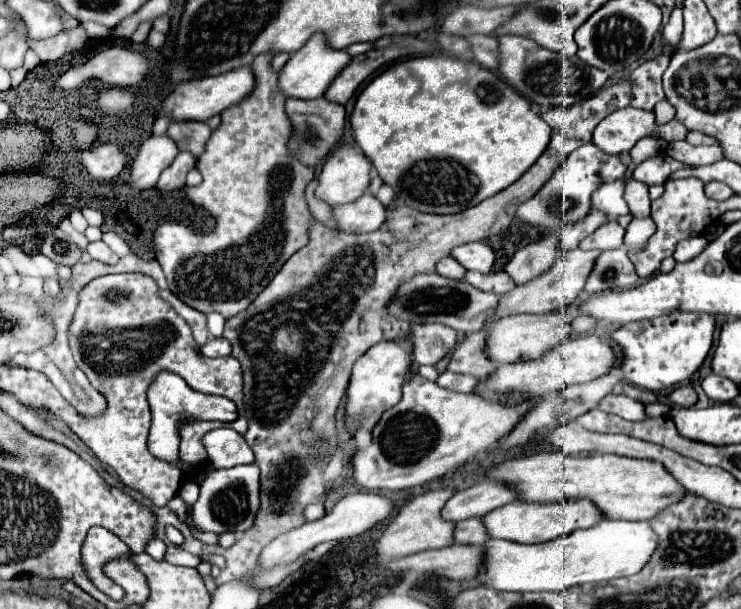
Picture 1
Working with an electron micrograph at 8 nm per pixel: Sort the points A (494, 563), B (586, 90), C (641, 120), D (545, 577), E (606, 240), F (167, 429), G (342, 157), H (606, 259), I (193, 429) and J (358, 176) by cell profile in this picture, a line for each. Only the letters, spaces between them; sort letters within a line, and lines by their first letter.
A D
B
C
E
F
G J
H
I

